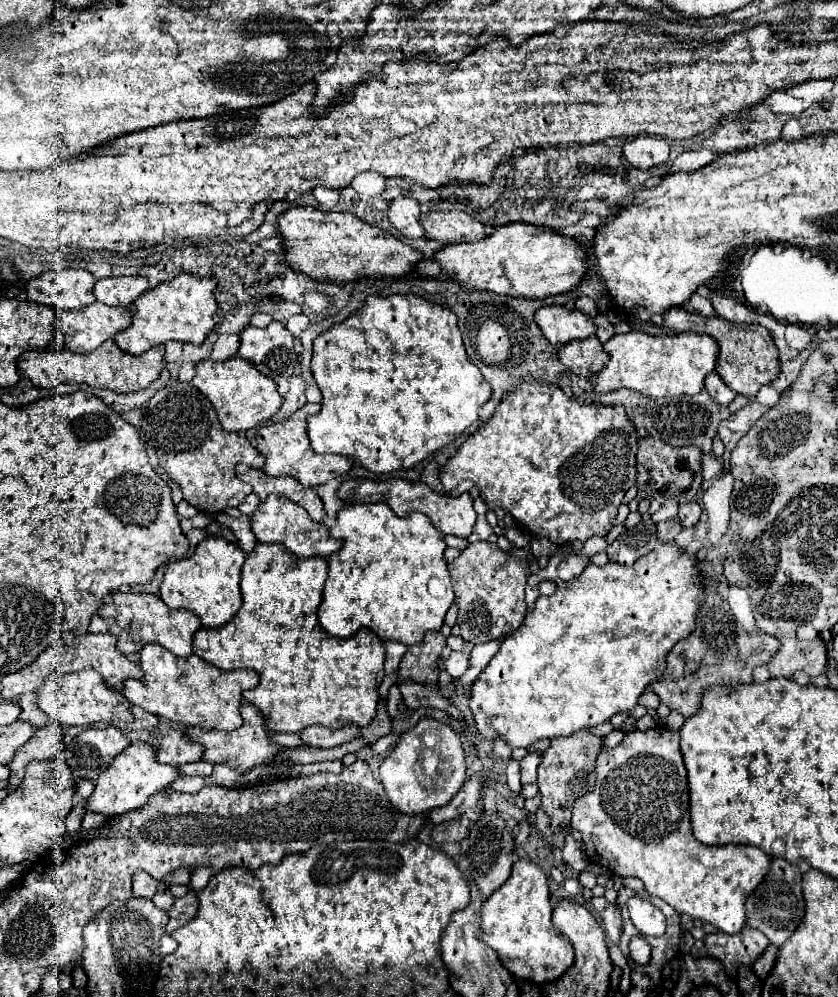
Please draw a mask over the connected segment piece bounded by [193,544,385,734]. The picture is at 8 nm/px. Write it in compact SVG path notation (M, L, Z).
M257 544L241 570L243 606L237 616L221 628L201 628L195 634L193 650L205 662L221 670L249 668L259 672L259 686L247 690L243 696L263 712L269 724L269 732L303 732L307 726L315 724L327 726L331 730L345 724L369 726L377 714L375 708L379 700L379 684L385 676L385 646L367 628L355 632L351 638L335 638L321 628L317 620L317 608L323 598L327 570L327 558L315 556L299 560L291 556L291 552L287 552L287 548L281 544Z

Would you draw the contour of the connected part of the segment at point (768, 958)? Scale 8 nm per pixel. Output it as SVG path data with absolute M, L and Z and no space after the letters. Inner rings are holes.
M769 946L767 948L767 952L763 952L763 956L753 964L753 972L761 978L761 980L765 980L767 978L767 974L773 970L773 966L775 966L775 960L777 960L777 946Z

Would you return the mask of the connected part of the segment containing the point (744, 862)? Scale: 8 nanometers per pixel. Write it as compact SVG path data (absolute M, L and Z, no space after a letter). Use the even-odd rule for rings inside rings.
M661 726L645 732L627 732L621 744L615 748L603 748L595 768L595 788L575 800L571 818L571 828L583 834L585 854L589 860L609 868L617 876L641 878L651 896L665 900L679 914L699 918L721 932L739 934L745 926L745 900L769 872L771 856L755 846L705 846L693 836L689 824L687 770L679 746L679 732Z

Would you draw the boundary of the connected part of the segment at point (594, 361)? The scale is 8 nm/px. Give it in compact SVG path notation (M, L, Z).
M589 336L585 340L573 340L559 350L559 360L567 368L567 372L591 378L595 376L609 360L597 336Z

